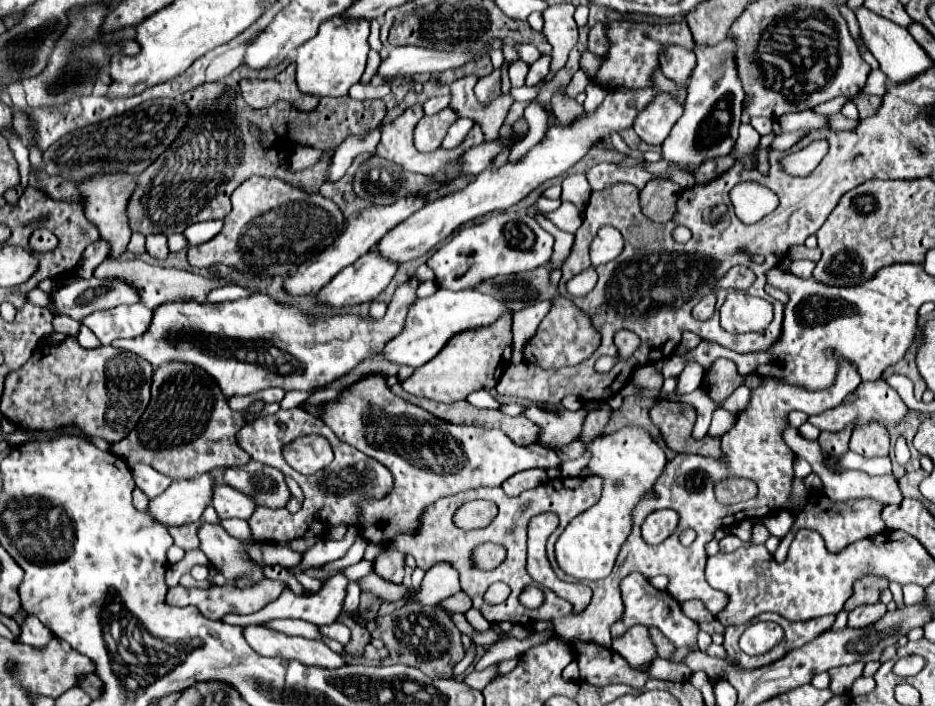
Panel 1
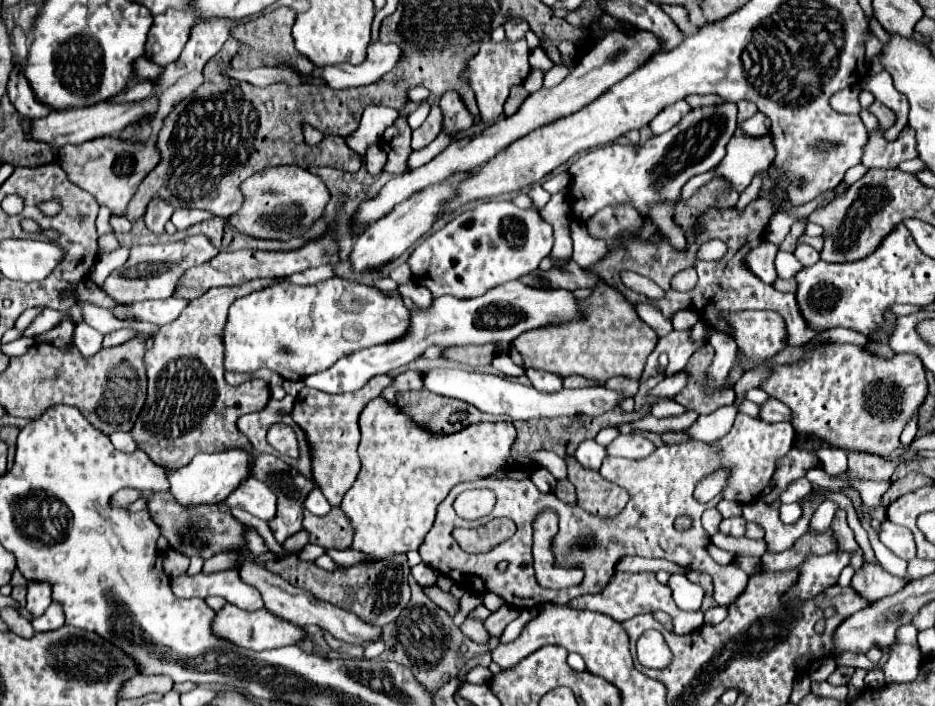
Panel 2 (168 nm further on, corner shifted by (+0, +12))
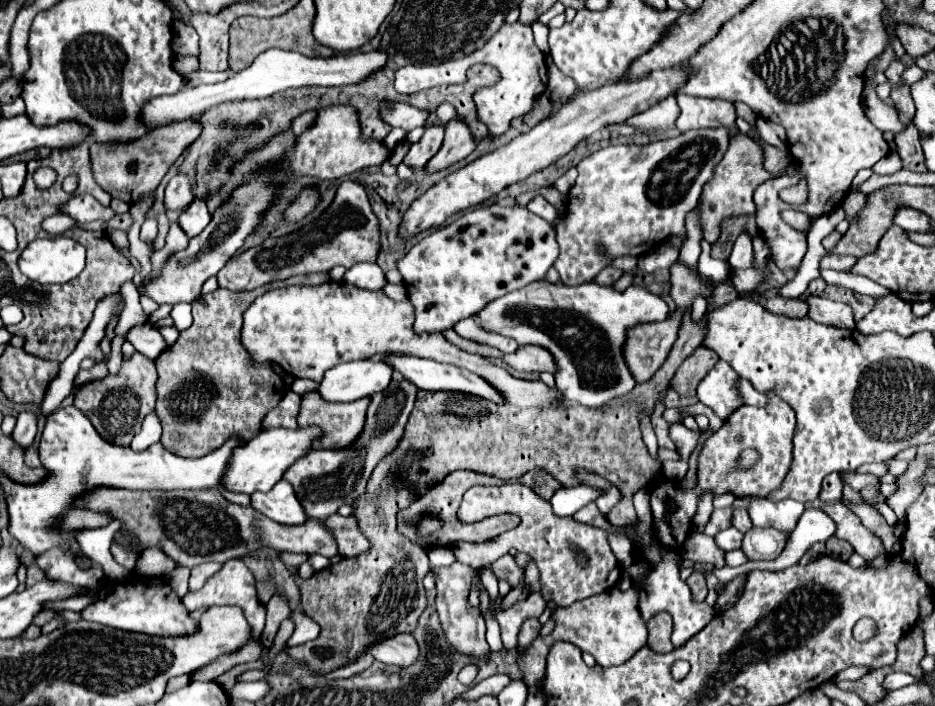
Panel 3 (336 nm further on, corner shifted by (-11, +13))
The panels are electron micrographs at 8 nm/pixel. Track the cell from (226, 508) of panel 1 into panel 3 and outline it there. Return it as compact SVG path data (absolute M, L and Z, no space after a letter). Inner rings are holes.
M280 480L270 492L254 492L252 508L278 524L304 524L308 520L302 504L298 502L292 484Z

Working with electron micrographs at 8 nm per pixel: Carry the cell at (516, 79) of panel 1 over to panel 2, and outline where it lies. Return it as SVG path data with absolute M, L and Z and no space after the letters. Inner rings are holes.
M521 39L517 43L507 43L507 41L493 43L489 40L481 45L479 53L473 57L473 61L469 61L469 69L465 71L465 77L475 91L481 119L489 121L503 111L503 103L509 95L509 89L513 85L523 83L531 69L527 57L529 57L529 47L527 47L525 39Z

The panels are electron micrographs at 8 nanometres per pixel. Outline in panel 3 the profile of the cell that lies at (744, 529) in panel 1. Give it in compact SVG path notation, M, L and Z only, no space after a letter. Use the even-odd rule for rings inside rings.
M692 530L688 534L688 540L684 542L684 548L680 550L682 558L688 558L692 562L704 562L704 564L712 564L716 569L721 569L726 566L724 560L724 552L716 546L714 538Z

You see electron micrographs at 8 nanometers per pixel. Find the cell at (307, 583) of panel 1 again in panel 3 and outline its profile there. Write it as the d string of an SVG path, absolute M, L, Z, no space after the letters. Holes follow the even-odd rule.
M222 486L218 487L221 494L228 500L228 502L236 503L241 506L250 506L250 496L246 494L240 494L240 493L233 493L226 489L224 489Z

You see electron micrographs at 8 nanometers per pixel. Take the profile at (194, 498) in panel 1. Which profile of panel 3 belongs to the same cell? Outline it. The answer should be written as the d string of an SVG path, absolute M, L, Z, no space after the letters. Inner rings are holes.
M304 426L294 430L290 428L262 430L250 442L236 448L224 472L222 486L226 486L230 492L242 492L242 494L254 494L256 490L268 492L298 458L306 456L314 448L314 442L320 440L322 436L324 436L324 430L320 426Z

